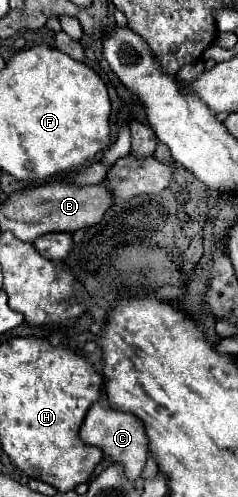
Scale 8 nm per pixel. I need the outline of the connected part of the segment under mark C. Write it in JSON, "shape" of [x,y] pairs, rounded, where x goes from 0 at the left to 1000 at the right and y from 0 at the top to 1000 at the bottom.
{"shape":[[[433,801],[374,821],[357,849],[340,857],[340,881],[349,881],[349,889],[366,889],[382,897],[416,897],[433,905],[433,913],[458,918],[475,930],[517,934],[525,954],[542,954],[550,962],[592,958],[618,913],[626,913],[626,885],[618,885],[601,849],[567,833],[500,829],[500,825],[450,817],[450,801]]]}

